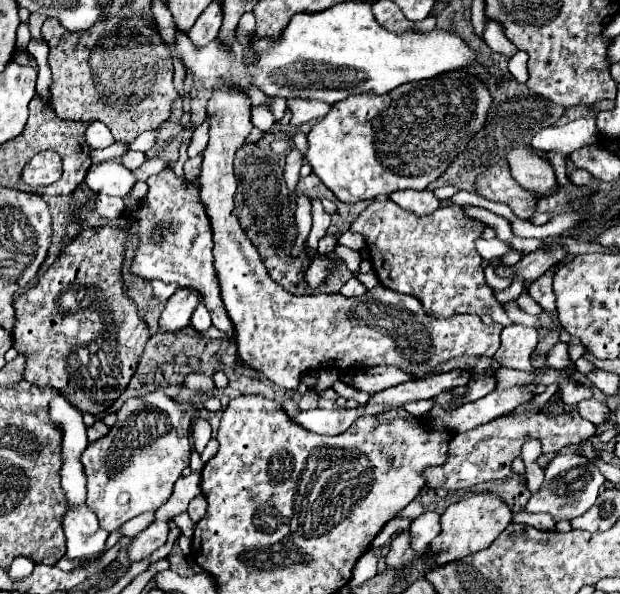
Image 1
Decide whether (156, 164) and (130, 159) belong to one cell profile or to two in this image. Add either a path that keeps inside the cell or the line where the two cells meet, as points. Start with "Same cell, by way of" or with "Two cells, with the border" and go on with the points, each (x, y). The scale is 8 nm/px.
Two cells, with the border (131, 171), (133, 169), (139, 168), (147, 160), (147, 158)

